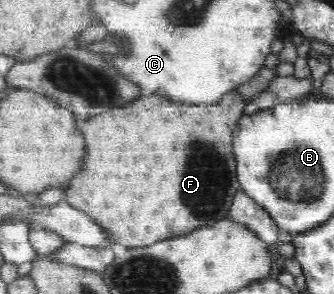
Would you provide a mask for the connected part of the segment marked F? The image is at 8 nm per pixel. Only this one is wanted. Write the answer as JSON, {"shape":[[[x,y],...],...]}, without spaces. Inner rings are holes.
{"shape":[[[237,91],[225,94],[219,101],[211,104],[191,105],[190,103],[172,102],[163,97],[150,94],[139,96],[125,107],[117,108],[85,120],[81,126],[85,135],[84,166],[79,173],[73,174],[66,190],[66,202],[79,211],[84,211],[105,233],[109,234],[110,241],[115,244],[125,245],[127,248],[147,247],[164,241],[175,235],[183,235],[207,224],[217,223],[218,220],[229,217],[228,213],[233,203],[235,193],[240,189],[238,175],[235,169],[235,154],[233,151],[233,132],[244,114],[245,100],[239,97]]]}

